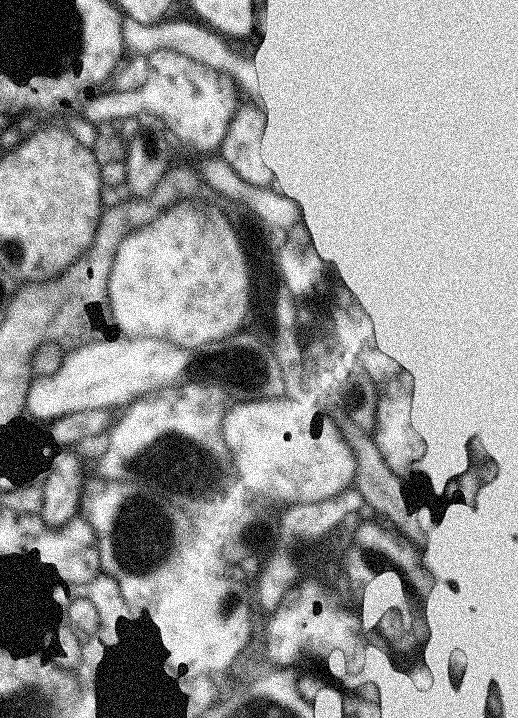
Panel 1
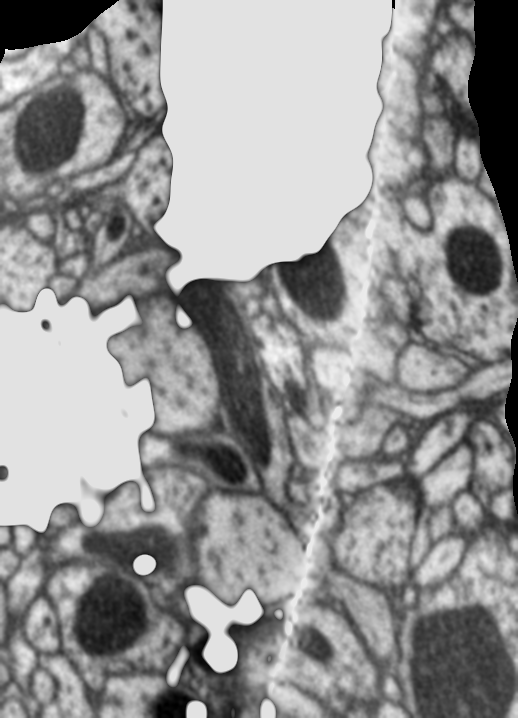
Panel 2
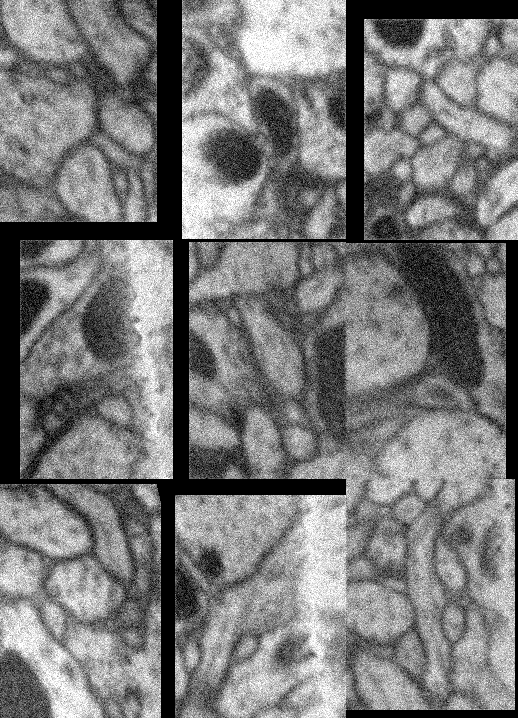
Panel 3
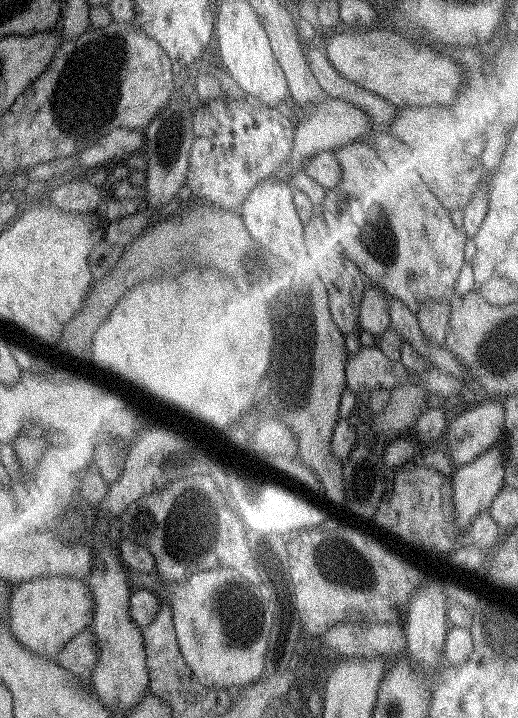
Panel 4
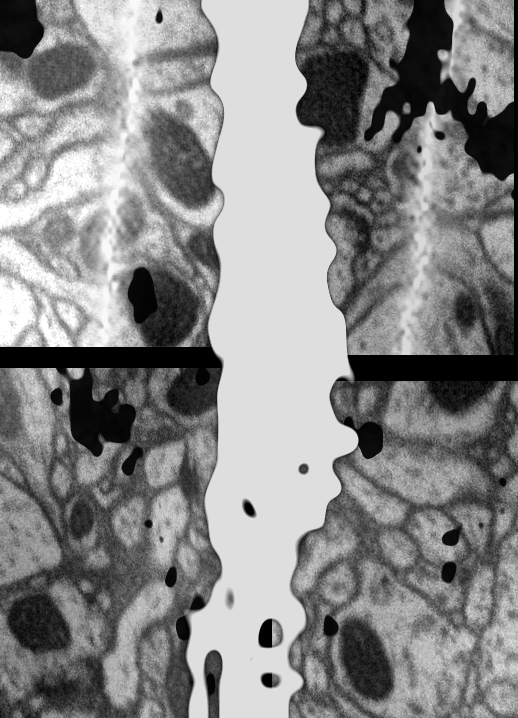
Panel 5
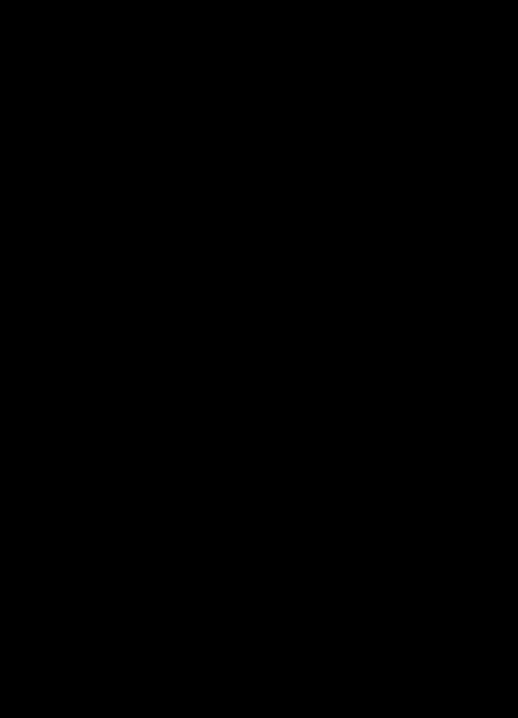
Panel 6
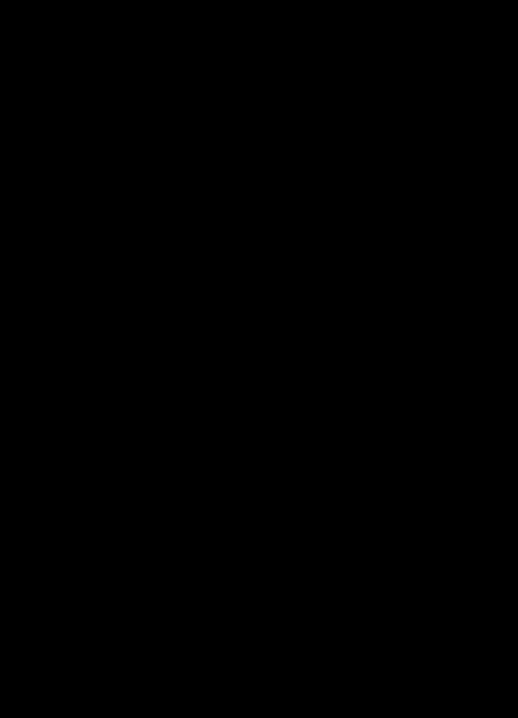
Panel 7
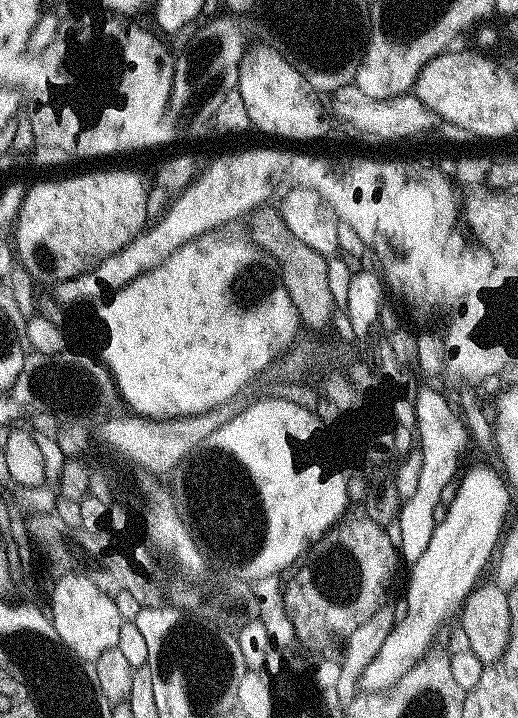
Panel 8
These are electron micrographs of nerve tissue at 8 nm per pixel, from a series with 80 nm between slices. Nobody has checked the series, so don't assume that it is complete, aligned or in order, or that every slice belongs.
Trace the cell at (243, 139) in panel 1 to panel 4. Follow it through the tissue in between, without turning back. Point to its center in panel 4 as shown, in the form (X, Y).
(270, 214)

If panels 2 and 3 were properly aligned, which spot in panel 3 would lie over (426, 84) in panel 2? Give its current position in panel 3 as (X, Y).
(119, 509)

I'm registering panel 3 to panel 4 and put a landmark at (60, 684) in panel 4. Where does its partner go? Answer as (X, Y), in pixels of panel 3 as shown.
(395, 679)

